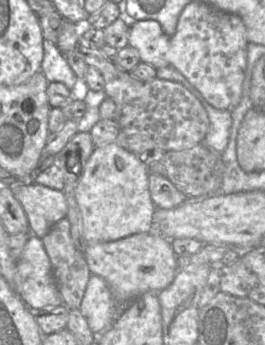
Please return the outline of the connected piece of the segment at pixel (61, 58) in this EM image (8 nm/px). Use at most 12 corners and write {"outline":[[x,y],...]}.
{"outline":[[43,39],[41,72],[79,95],[79,79],[57,46]]}

